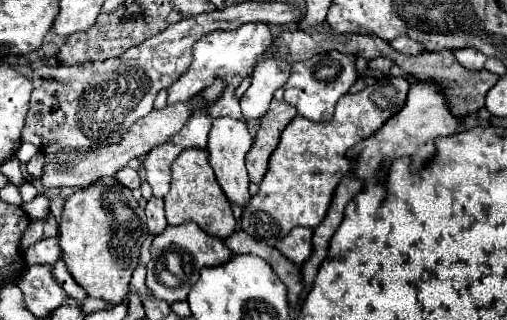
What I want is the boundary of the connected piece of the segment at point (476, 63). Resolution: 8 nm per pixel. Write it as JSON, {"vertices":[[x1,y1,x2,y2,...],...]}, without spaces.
{"vertices":[[458,49,458,51,454,51,454,57,466,69,474,69,474,71,482,71,484,69,486,55,482,55,480,51,474,51,474,49]]}

